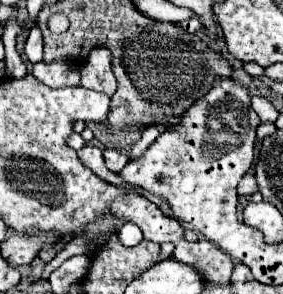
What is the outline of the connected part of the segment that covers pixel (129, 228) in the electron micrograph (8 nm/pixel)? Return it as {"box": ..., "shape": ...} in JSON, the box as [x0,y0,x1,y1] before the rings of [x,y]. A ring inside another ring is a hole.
{"box":[119,222,143,246],"shape":[[[129,222],[129,224],[123,224],[119,228],[119,240],[121,240],[123,246],[135,246],[135,244],[139,244],[143,240],[143,234],[141,234],[139,226]]]}

